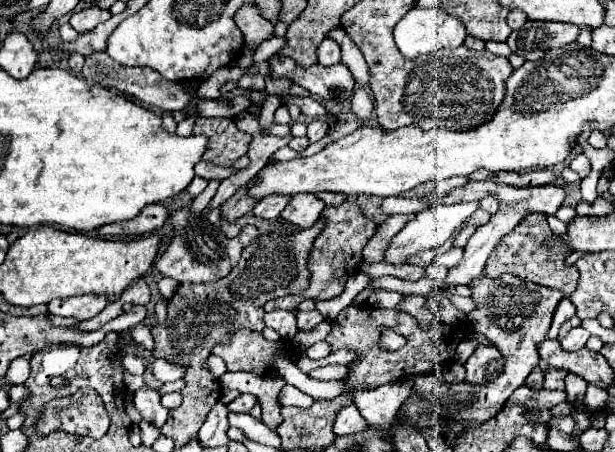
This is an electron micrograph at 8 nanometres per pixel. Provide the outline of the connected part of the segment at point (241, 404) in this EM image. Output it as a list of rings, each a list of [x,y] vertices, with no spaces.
[[[240,394],[236,400],[232,400],[230,404],[226,404],[226,408],[230,412],[250,412],[254,404],[258,404],[256,396],[252,396],[252,394]]]

